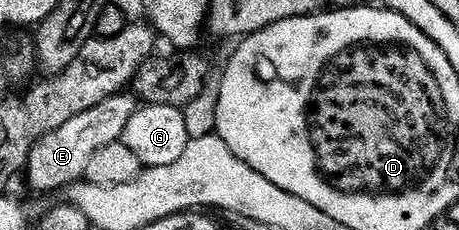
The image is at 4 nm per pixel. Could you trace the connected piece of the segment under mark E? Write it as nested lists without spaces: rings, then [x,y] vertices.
[[[123,93],[100,101],[96,109],[88,109],[88,113],[80,113],[80,117],[72,117],[72,121],[60,125],[60,129],[42,136],[40,142],[30,151],[30,159],[24,168],[24,175],[30,178],[31,185],[38,191],[61,192],[71,183],[79,182],[85,176],[88,161],[92,161],[92,156],[98,150],[104,149],[104,145],[112,145],[121,140],[135,110],[135,96]]]

